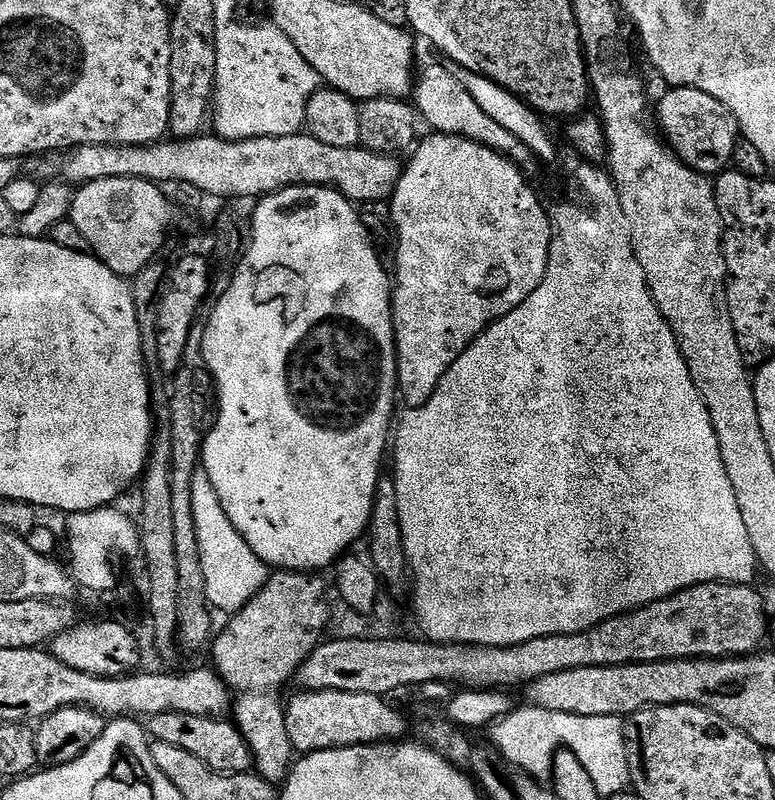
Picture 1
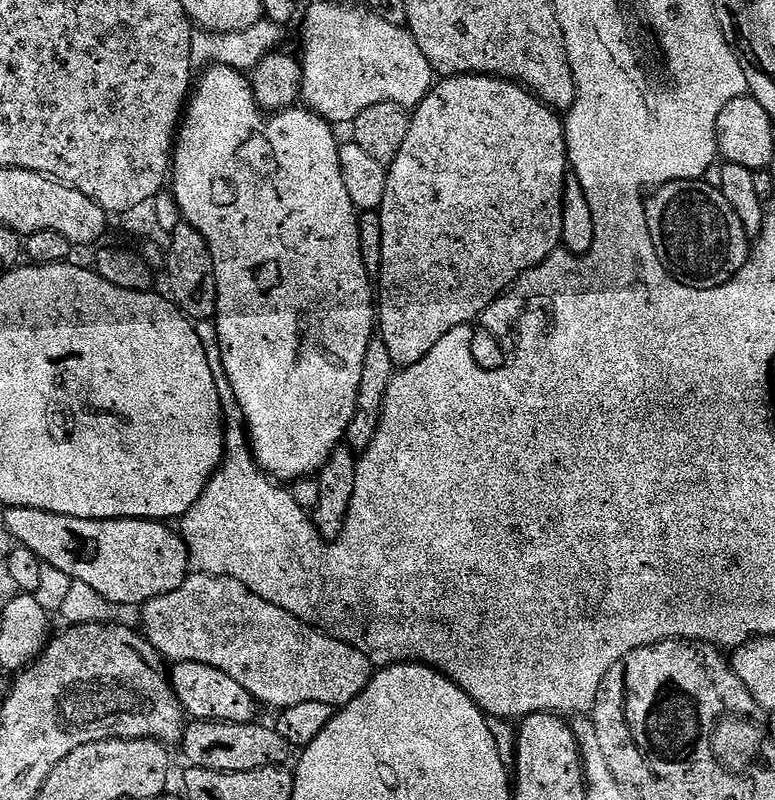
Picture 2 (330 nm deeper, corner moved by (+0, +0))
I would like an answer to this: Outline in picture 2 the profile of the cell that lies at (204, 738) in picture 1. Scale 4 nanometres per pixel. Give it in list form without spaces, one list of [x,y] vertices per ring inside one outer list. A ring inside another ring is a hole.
[[[192,720],[185,723],[184,734],[180,737],[179,747],[184,747],[184,756],[187,763],[194,768],[214,770],[215,772],[249,772],[259,768],[278,768],[287,765],[288,759],[294,755],[294,749],[282,734],[276,732],[275,727],[268,728],[261,722],[250,724],[230,724],[227,720]]]

